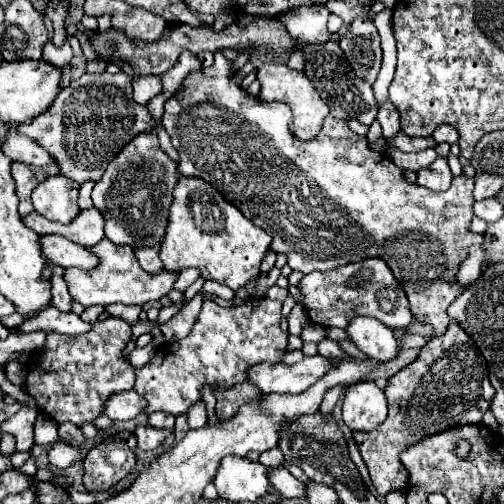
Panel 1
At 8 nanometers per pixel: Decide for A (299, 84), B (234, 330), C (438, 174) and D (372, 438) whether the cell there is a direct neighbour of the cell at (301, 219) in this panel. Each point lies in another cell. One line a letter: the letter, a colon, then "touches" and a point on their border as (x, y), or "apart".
A: touches (292, 118)
B: apart
C: touches (434, 189)
D: touches (444, 331)

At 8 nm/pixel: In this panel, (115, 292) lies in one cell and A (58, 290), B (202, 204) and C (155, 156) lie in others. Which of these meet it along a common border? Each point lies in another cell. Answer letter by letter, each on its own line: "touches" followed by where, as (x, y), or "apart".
A: touches (66, 286)
B: touches (170, 271)
C: touches (119, 244)

